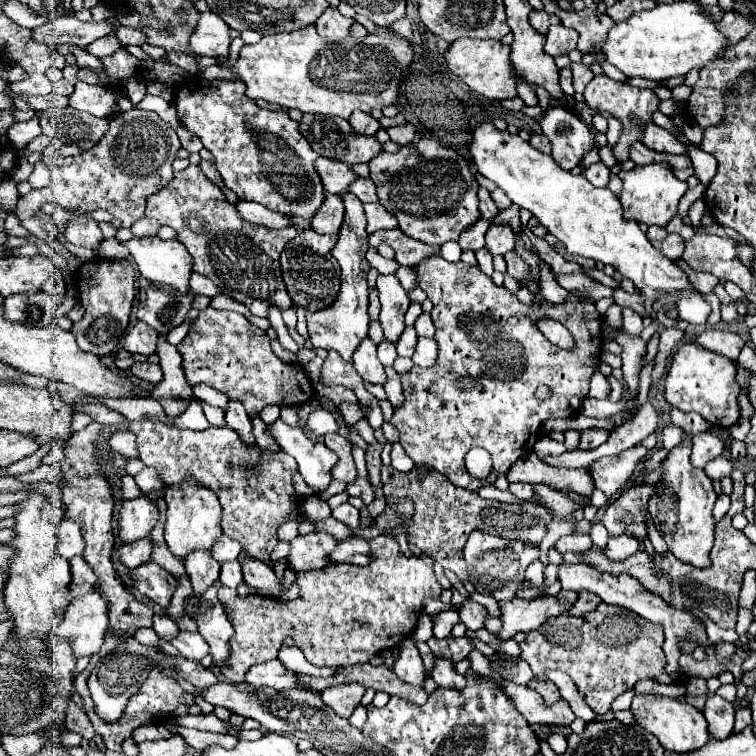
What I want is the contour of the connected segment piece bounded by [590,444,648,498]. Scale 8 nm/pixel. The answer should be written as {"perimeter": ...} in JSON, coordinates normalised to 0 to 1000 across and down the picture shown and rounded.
{"perimeter":[[[841,587],[815,603],[788,608],[788,614],[780,616],[780,630],[786,635],[786,643],[796,648],[802,659],[810,659],[825,646],[825,640],[839,627],[839,619],[849,606],[854,606],[854,601],[857,601],[857,593],[852,593],[849,587]]]}

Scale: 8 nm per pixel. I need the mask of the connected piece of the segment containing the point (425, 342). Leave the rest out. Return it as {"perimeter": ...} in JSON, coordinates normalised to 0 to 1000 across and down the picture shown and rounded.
{"perimeter":[[[553,447],[550,455],[550,468],[548,468],[548,481],[558,487],[569,487],[577,481],[579,474],[579,455],[574,447]]]}

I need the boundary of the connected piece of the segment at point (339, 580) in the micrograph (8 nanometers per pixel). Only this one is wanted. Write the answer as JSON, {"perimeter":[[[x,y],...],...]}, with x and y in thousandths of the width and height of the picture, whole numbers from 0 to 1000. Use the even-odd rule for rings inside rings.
{"perimeter":[[[500,709],[492,714],[492,735],[495,741],[487,749],[468,746],[434,746],[423,754],[393,757],[393,772],[397,786],[389,796],[373,799],[362,791],[349,788],[323,788],[315,791],[310,778],[288,778],[288,791],[307,807],[307,828],[312,839],[307,841],[307,870],[291,889],[299,902],[320,902],[323,889],[344,876],[362,873],[378,841],[389,841],[392,854],[402,862],[405,873],[415,881],[458,881],[458,878],[481,878],[489,876],[492,868],[503,865],[508,857],[524,857],[534,844],[545,839],[553,825],[553,815],[558,807],[558,791],[579,791],[582,772],[574,765],[574,754],[561,738],[537,738],[524,714],[516,709]]]}

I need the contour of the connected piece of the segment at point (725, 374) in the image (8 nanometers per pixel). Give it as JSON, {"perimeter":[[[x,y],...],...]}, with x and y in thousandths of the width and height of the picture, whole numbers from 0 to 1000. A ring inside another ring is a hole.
{"perimeter":[[[910,452],[892,468],[889,484],[881,497],[881,529],[902,545],[923,545],[934,558],[952,566],[966,566],[979,553],[979,540],[974,534],[979,508],[974,503],[974,479]]]}

